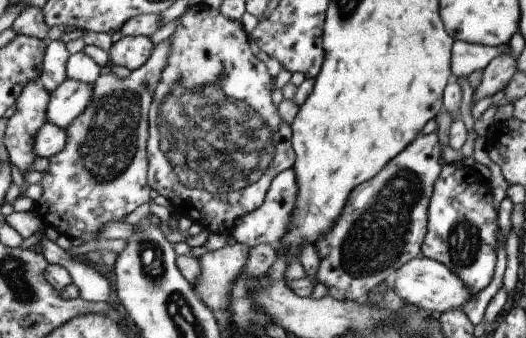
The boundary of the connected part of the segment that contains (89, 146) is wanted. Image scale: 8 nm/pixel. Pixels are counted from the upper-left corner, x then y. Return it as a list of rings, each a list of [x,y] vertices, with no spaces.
[[[170,37],[157,43],[145,65],[132,70],[127,78],[120,79],[110,72],[109,75],[101,75],[96,79],[91,103],[65,128],[68,135],[67,145],[56,156],[49,158],[49,169],[42,172],[43,180],[39,185],[43,188],[43,196],[34,202],[33,211],[52,232],[66,235],[71,240],[83,239],[83,243],[86,243],[98,239],[95,233],[103,223],[124,222],[124,217],[135,211],[139,205],[150,203],[151,187],[147,179],[146,150],[149,139],[148,113],[170,56],[171,44]]]

